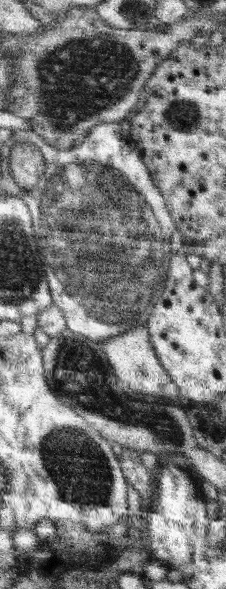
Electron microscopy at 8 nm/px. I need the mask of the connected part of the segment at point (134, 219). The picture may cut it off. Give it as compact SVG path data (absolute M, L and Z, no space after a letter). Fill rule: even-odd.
M98 123L74 149L56 149L56 145L46 143L46 137L38 133L24 133L22 145L34 145L42 151L46 159L46 171L34 189L20 187L20 183L16 187L34 215L36 239L46 261L54 305L60 305L70 331L84 335L90 341L102 343L120 339L120 335L148 325L154 303L160 299L160 291L164 291L170 259L168 243L176 225L170 221L166 203L162 203L162 193L146 173L148 169L144 169L146 165L142 157L126 141L126 137L122 137L120 127L122 125L118 123ZM76 249L82 255L90 251L90 257L98 259L76 259Z

